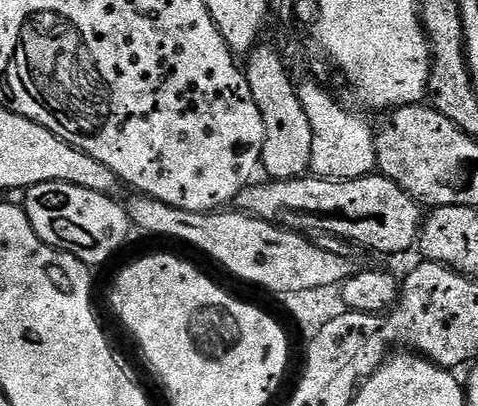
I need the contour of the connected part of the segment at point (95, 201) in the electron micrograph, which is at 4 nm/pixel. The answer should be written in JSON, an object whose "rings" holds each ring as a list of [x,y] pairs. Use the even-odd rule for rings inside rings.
{"rings":[[[41,183],[29,188],[25,192],[26,203],[24,210],[34,232],[40,236],[49,247],[55,247],[57,251],[65,251],[67,255],[75,255],[81,263],[95,265],[94,263],[106,263],[122,247],[126,234],[132,231],[132,224],[127,208],[117,202],[117,198],[101,195],[92,189],[84,189],[80,185],[71,183]]]}

